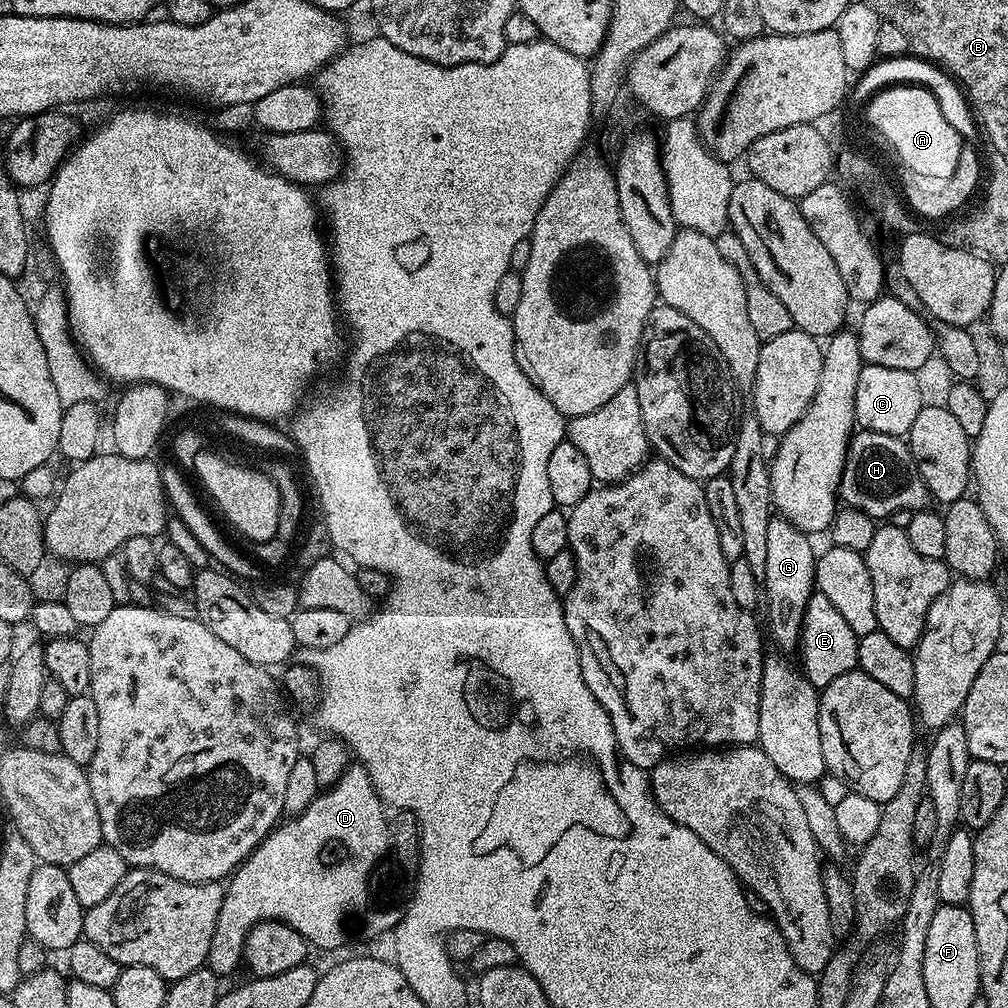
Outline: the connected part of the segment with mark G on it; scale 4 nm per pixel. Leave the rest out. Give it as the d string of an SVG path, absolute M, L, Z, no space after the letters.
M776 514L773 515L772 521L770 522L770 530L766 530L766 539L767 539L767 553L766 553L766 574L764 575L764 579L762 581L762 596L766 601L766 608L768 604L768 616L772 619L772 640L777 649L781 653L784 654L792 654L797 651L799 642L800 642L800 628L804 625L804 611L806 610L806 606L808 605L808 599L810 599L814 594L814 589L816 587L816 557L818 555L817 549L812 549L812 544L810 541L809 533L802 532L800 529L796 528L792 525L789 520L784 519L783 516Z

